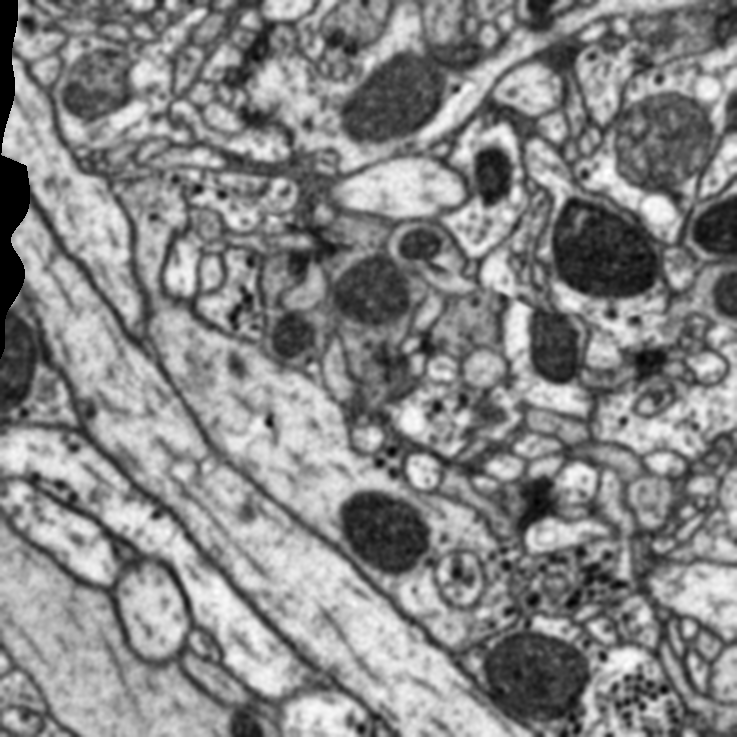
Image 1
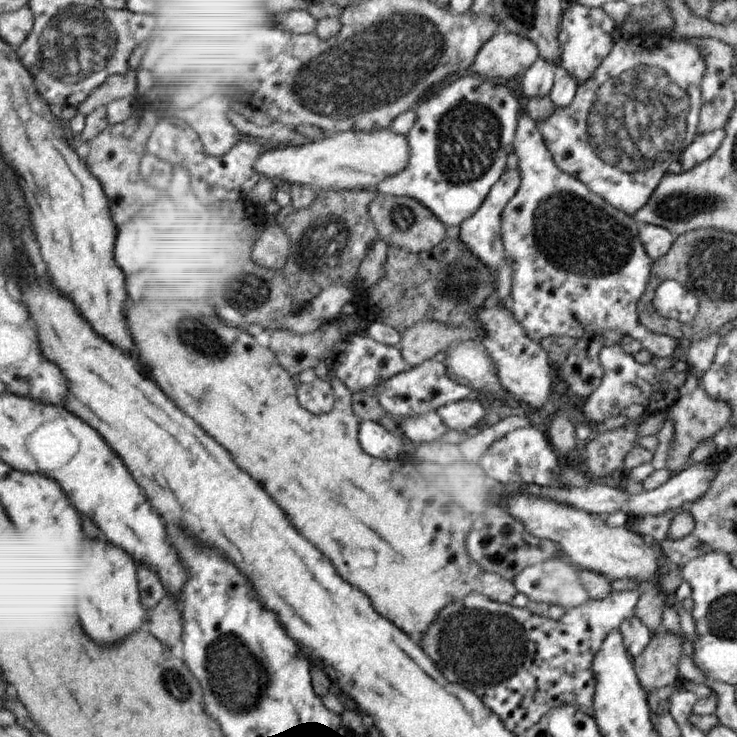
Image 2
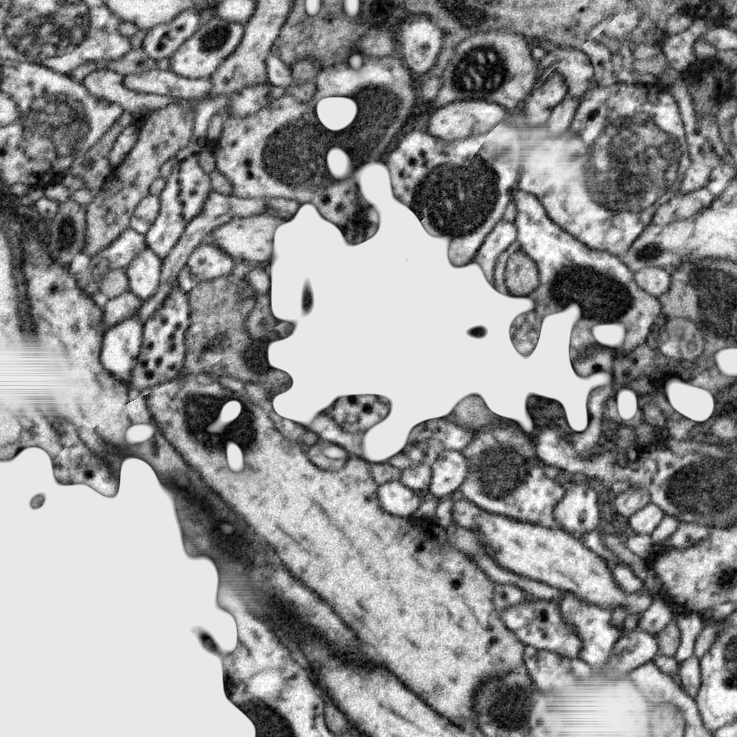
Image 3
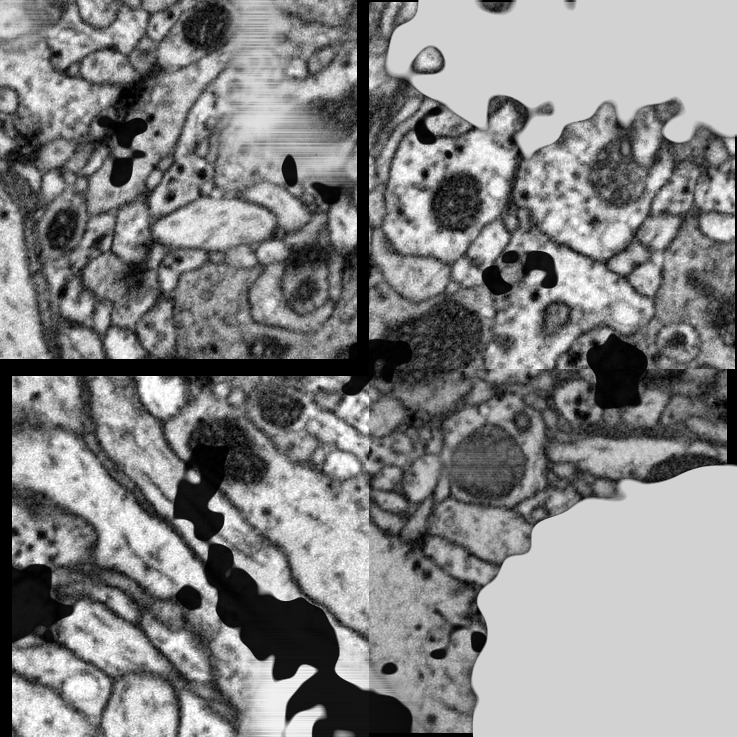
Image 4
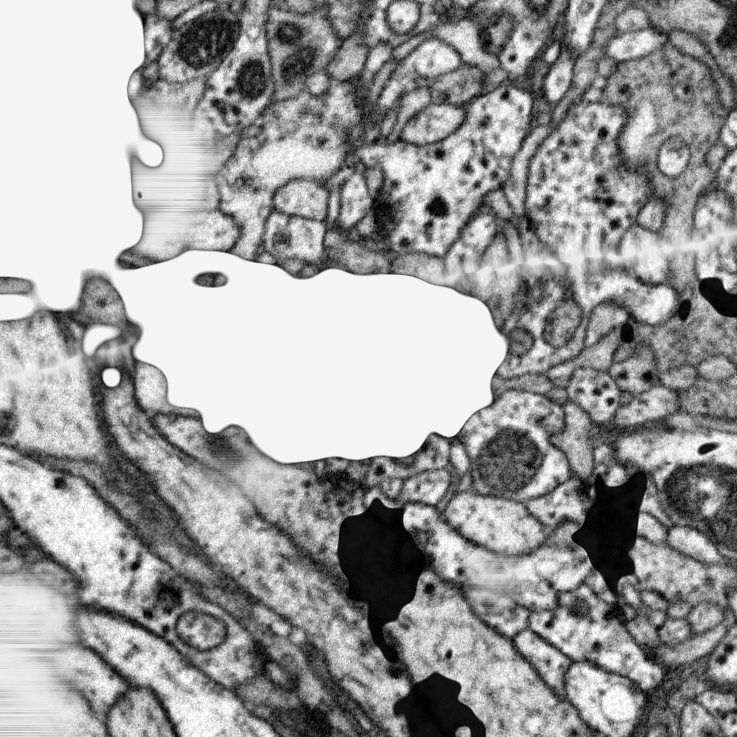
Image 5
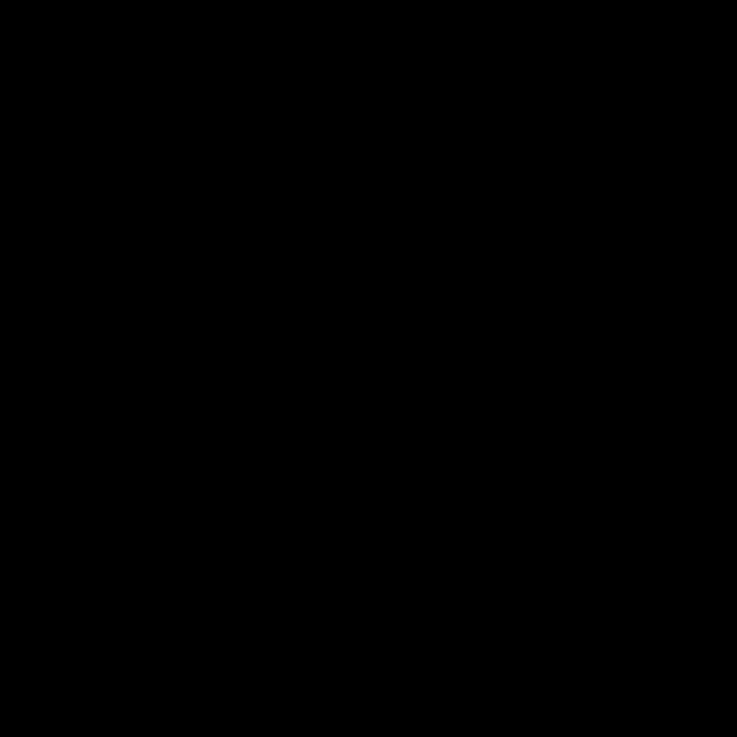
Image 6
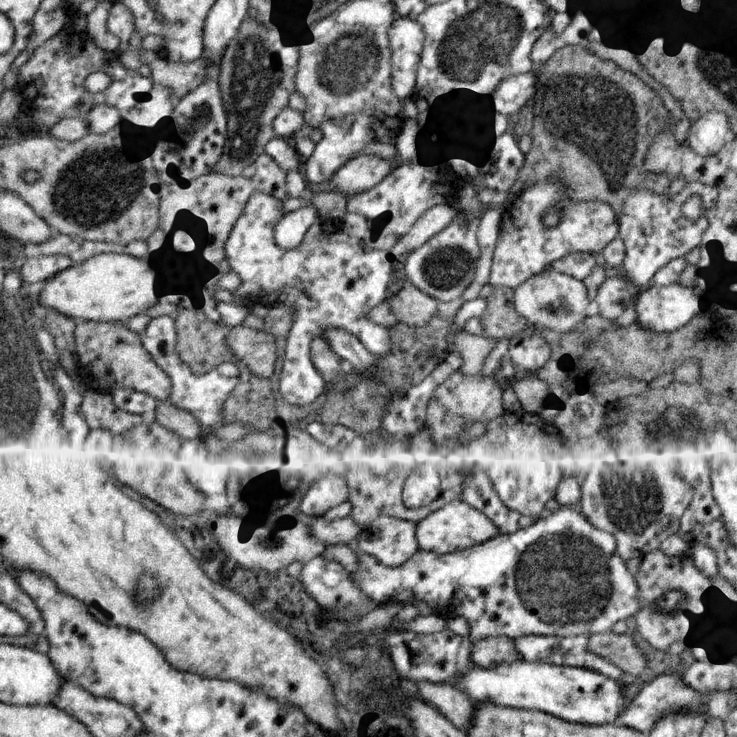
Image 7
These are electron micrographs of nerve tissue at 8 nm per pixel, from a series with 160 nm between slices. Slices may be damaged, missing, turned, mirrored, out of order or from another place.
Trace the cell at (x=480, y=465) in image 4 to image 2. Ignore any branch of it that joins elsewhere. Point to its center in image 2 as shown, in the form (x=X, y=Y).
(x=524, y=456)

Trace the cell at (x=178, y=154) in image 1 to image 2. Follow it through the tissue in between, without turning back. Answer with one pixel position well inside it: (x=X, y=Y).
(x=210, y=119)

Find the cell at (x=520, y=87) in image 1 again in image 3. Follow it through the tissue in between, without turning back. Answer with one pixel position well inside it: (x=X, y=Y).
(x=463, y=120)

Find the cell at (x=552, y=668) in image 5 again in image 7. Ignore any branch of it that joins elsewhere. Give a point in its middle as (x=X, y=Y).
(x=493, y=652)

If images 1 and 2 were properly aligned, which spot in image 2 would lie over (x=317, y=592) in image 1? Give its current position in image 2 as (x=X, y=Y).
(x=256, y=553)

